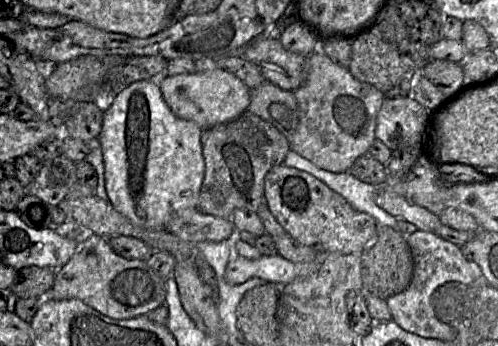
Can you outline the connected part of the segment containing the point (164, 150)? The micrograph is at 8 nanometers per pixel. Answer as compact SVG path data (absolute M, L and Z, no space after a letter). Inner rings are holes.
M156 79L136 81L104 104L102 129L97 139L101 147L104 161L105 189L112 207L133 224L146 229L164 229L168 221L174 216L181 214L187 209L196 209L205 171L201 145L201 134L203 129L195 122L177 117L170 110L163 98L158 80Z

